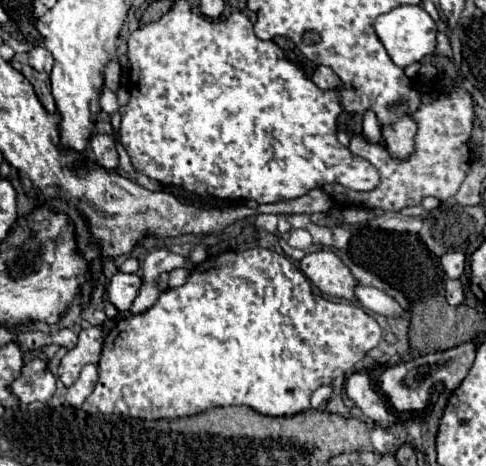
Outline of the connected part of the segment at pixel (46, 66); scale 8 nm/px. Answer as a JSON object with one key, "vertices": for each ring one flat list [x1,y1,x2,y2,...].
{"vertices":[[35,46,31,52,29,52,29,64,37,70,37,72,51,72,53,68,53,56,49,50,45,50,43,46]]}

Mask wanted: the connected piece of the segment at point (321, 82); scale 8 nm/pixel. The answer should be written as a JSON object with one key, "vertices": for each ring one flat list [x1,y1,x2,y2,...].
{"vertices":[[317,66,315,72,313,72,313,76,311,76,311,80,313,80,319,88,327,88,327,90,335,90,335,88,339,88,339,84,341,84,339,76,335,76,335,72,333,72,331,68,327,68,327,66]]}

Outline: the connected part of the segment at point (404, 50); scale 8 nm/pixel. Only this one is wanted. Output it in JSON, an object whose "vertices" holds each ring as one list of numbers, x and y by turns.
{"vertices":[[397,6,391,12,381,14,373,26,375,26,375,32,377,32,381,44,385,46,387,54,401,68,435,54,437,26,435,26,433,18,421,6]]}

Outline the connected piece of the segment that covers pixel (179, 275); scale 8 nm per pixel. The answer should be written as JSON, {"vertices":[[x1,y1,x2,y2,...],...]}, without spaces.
{"vertices":[[177,268,177,270,171,270,169,272,169,286,175,288,175,286,183,286,187,282,187,276,189,272,183,270,183,268]]}

